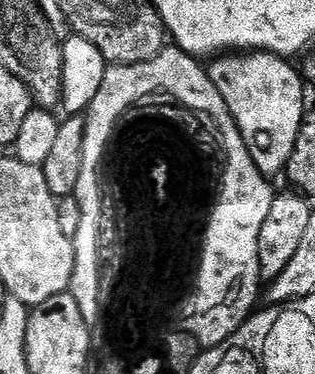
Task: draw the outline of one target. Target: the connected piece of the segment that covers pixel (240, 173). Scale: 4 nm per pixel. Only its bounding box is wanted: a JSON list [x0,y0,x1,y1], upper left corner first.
[78,47,276,347]

